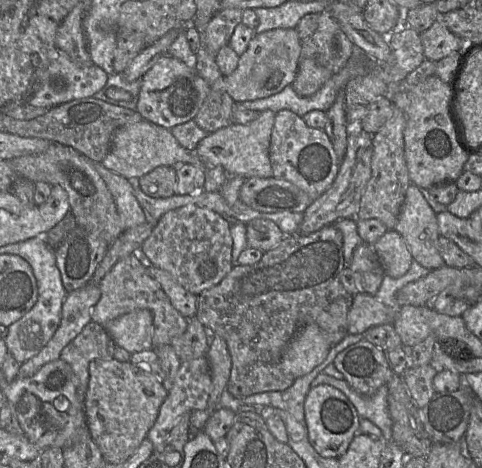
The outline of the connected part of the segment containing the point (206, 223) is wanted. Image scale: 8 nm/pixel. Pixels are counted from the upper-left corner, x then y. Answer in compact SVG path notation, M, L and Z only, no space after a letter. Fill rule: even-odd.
M189 204L165 213L141 251L149 265L169 272L189 292L198 295L219 284L236 264L232 260L231 224L220 214Z

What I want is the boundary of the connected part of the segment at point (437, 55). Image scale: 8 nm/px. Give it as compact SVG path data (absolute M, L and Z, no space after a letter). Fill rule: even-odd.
M438 13L437 20L420 34L424 57L431 61L439 61L451 53L457 53L463 44L462 39L446 27L442 15Z

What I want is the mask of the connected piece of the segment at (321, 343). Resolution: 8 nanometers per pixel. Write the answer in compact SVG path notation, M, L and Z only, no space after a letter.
M315 323L308 324L290 341L282 356L280 369L294 378L301 377L320 365L330 348L319 326Z

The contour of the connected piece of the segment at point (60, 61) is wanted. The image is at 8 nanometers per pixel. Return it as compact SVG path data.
M57 48L57 56L27 104L50 108L74 99L93 97L106 84L107 78L108 74L96 64L81 66Z

